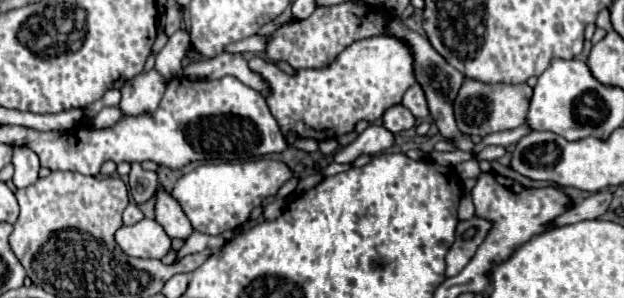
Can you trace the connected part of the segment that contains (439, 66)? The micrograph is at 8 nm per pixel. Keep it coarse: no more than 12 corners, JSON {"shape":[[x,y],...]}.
{"shape":[[402,22],[390,34],[410,44],[430,116],[458,150],[474,148],[458,132],[452,104],[464,82],[428,38]]}

